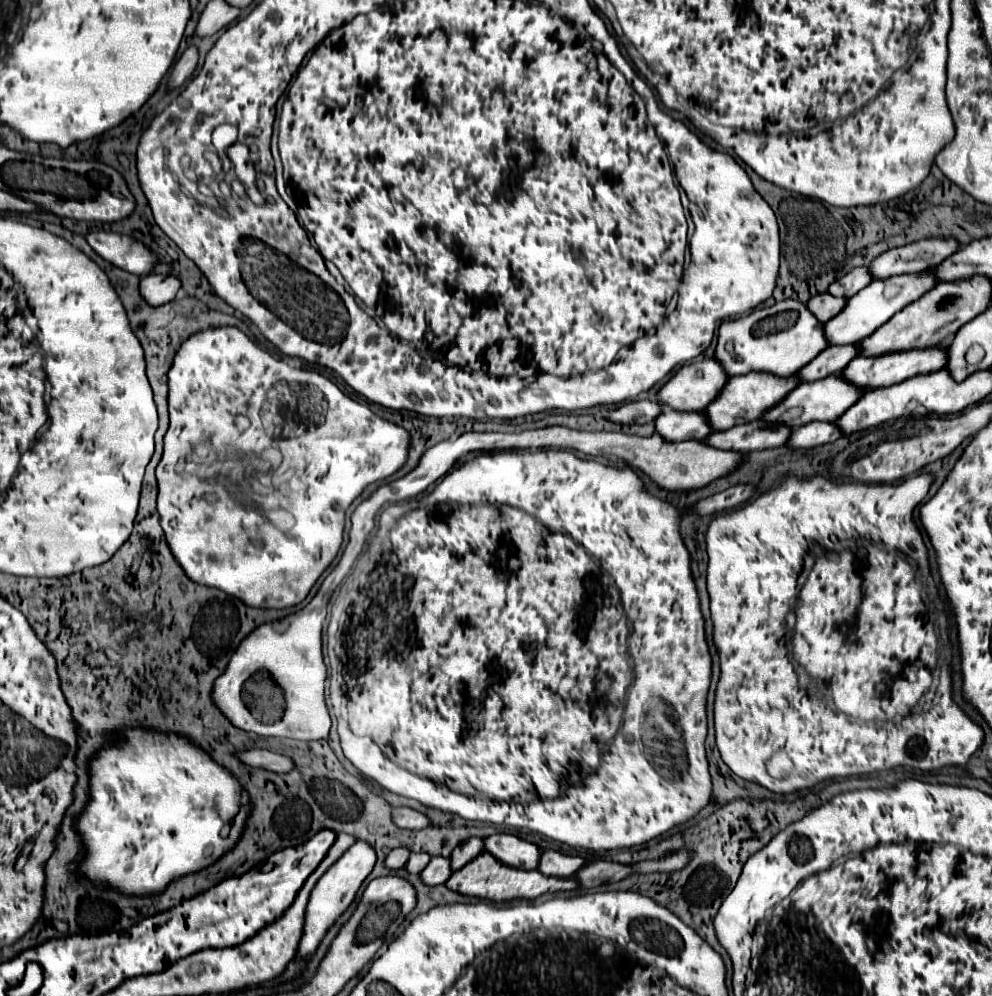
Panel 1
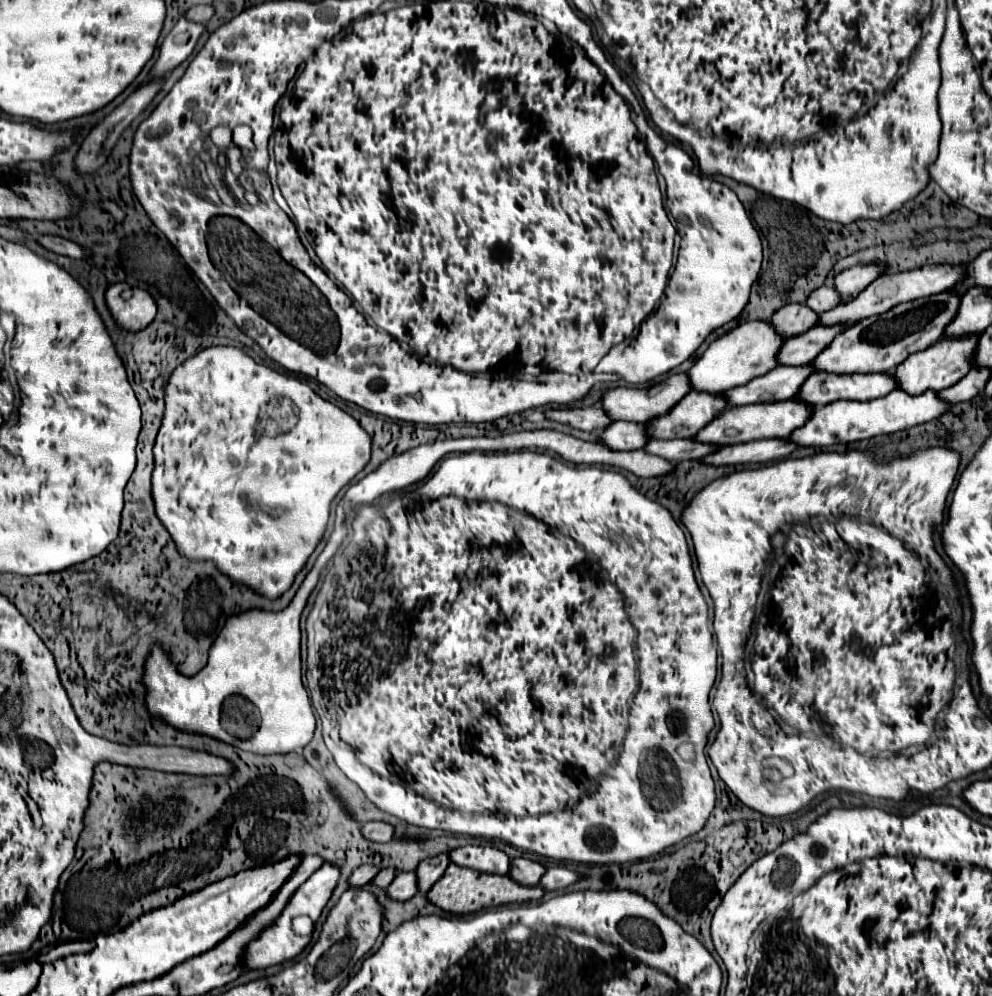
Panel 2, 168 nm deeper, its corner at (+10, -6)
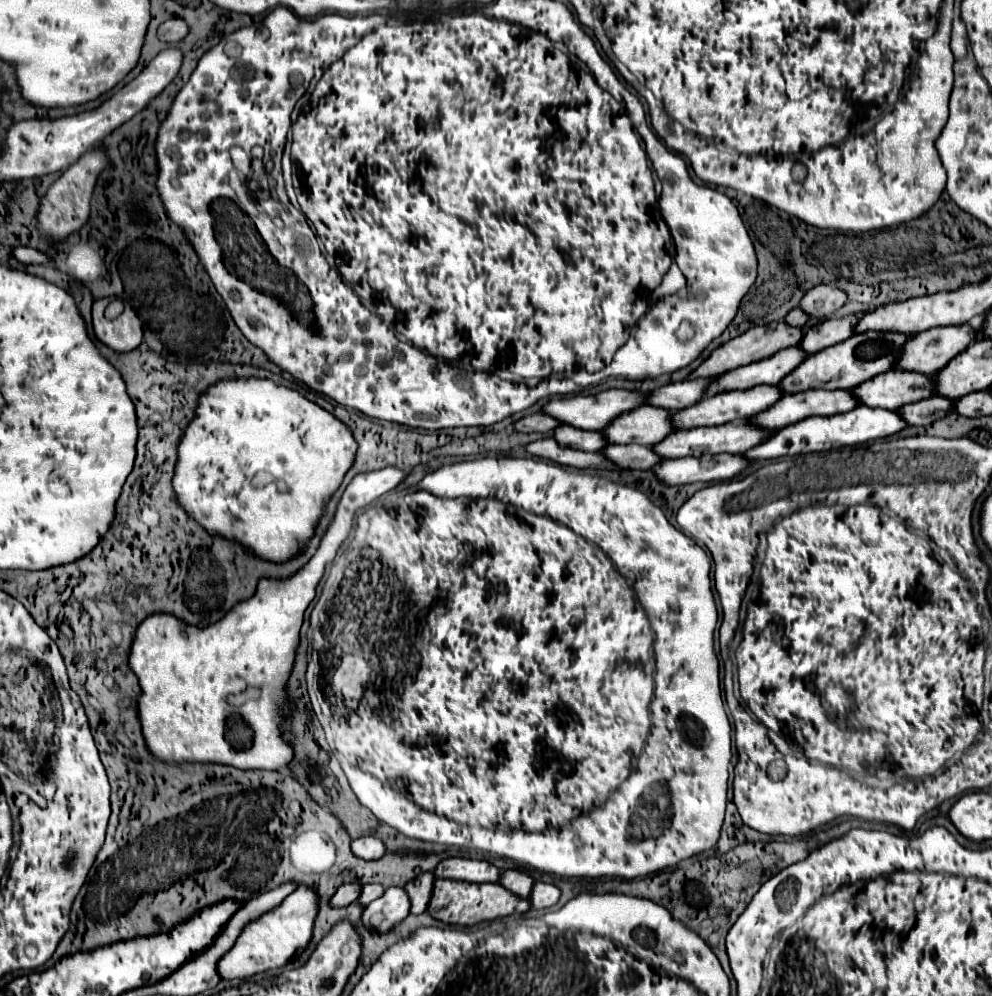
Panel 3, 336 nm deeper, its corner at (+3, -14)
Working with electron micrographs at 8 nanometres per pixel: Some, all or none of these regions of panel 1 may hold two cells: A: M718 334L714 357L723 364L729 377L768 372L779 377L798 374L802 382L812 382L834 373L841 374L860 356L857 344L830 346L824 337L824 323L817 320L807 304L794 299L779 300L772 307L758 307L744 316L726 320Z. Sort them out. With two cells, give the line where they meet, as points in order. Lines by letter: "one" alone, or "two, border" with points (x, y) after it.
A: two, border (829, 346), (807, 362), (798, 373)

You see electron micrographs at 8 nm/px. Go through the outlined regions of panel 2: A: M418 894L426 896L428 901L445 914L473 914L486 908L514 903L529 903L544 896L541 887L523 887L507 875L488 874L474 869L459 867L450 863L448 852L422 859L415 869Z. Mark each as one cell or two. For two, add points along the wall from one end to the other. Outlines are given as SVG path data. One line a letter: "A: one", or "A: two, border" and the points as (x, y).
A: two, border (450, 863), (428, 889), (426, 895)

